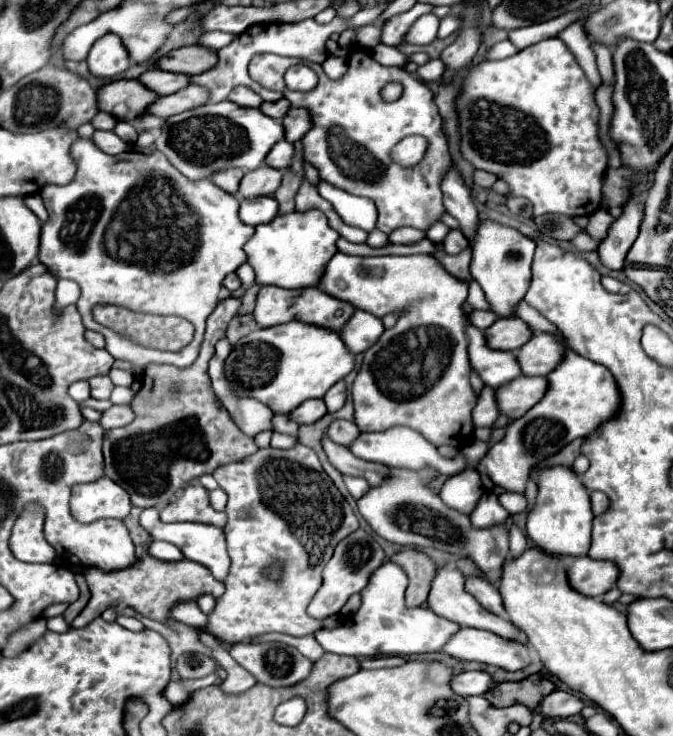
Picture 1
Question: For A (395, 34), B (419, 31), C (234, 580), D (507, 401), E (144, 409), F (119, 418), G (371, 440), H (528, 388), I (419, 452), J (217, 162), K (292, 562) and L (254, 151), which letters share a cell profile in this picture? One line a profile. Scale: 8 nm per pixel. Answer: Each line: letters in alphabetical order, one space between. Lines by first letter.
A
B
C K
D H
E
F
G I
J L

